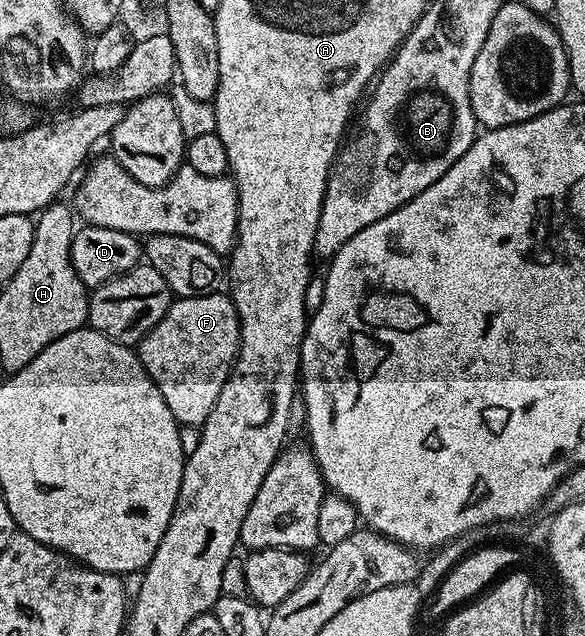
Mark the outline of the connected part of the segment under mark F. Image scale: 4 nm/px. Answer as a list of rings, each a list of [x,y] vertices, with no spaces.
[[[222,291],[172,299],[161,322],[139,341],[137,355],[177,423],[203,425],[239,355],[239,315],[235,303]]]

